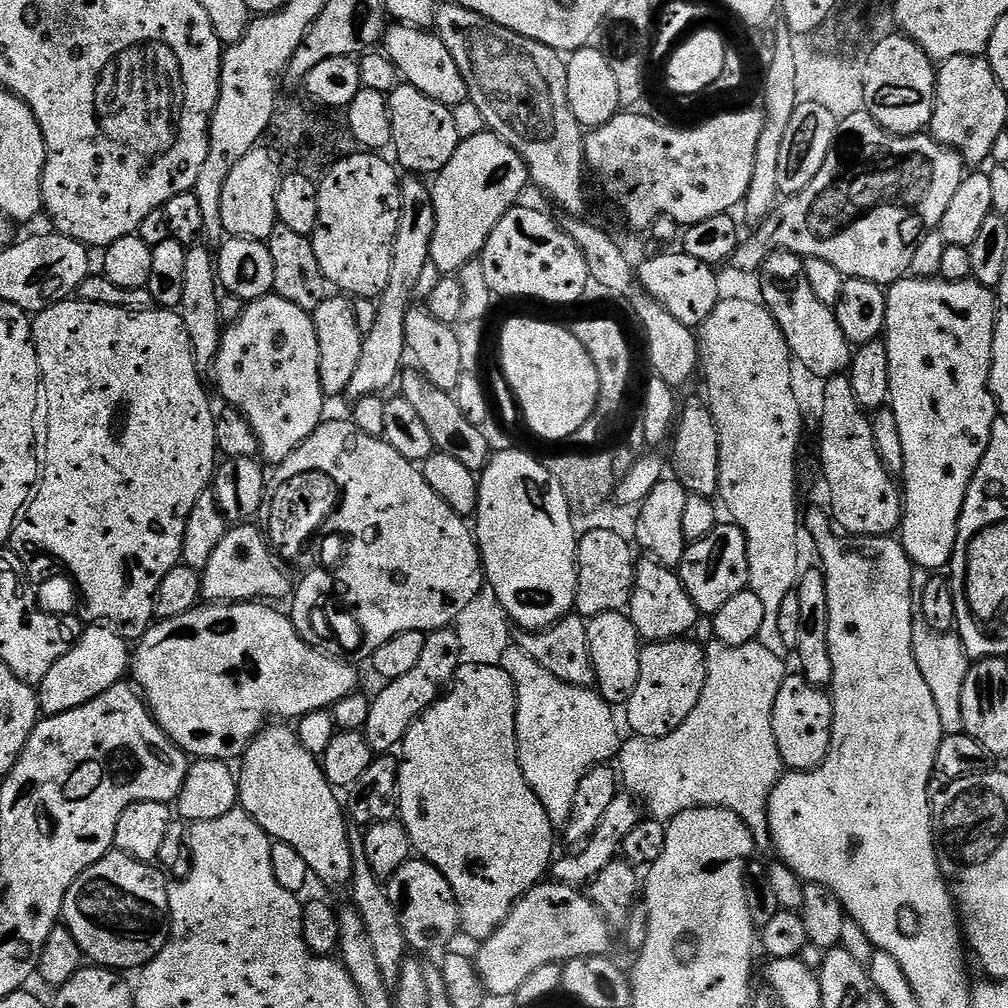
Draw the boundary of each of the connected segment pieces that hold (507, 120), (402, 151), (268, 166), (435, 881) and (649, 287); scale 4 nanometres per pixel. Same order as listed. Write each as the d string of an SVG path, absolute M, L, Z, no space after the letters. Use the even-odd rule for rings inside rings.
M455 2L448 4L441 3L436 10L436 23L434 31L440 40L446 46L446 50L450 50L450 55L454 58L454 62L458 62L458 70L462 74L462 78L466 78L466 86L468 87L468 100L474 106L478 106L478 110L482 110L482 118L485 125L496 135L501 136L508 145L515 150L518 155L528 165L528 175L533 185L537 184L546 195L552 200L557 200L562 207L568 211L568 214L580 214L584 208L584 172L586 176L586 165L584 162L584 138L585 133L582 131L580 123L574 118L574 114L570 110L570 102L568 101L568 91L566 90L566 74L568 73L568 65L565 57L561 53L556 52L550 46L546 46L537 40L526 38L522 34L518 34L509 28L498 26L494 21L488 20L482 14L478 14L472 10L466 10L462 6L458 6Z
M401 82L393 92L387 93L387 97L388 108L392 112L391 147L396 148L395 163L405 173L408 171L408 174L419 174L424 178L441 172L446 162L454 158L454 150L458 150L461 142L458 129L454 127L452 109L445 104L434 102L434 98L426 98L422 90L410 86L407 82Z
M257 146L250 154L246 154L246 158L242 158L242 162L238 162L234 170L230 170L226 186L222 186L222 226L229 237L264 242L278 223L276 199L282 165L279 159L265 148Z
M409 858L393 876L387 877L386 889L400 916L407 947L413 953L436 952L444 948L456 932L461 931L460 903L456 900L450 882L433 864L419 858ZM416 951L416 952L414 952Z
M683 250L661 252L664 252L661 256L652 256L638 264L640 287L650 299L670 310L670 314L674 314L678 322L682 322L687 328L699 329L722 299L720 280L716 277L717 269L706 262L698 262L698 258L690 258L690 254Z

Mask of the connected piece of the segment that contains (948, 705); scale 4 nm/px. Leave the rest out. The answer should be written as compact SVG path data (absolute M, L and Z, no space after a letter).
M919 610L912 613L912 645L914 658L918 662L918 670L922 670L922 678L926 678L926 686L930 686L930 694L934 694L934 706L938 706L938 718L942 722L945 736L964 731L962 722L962 686L966 686L966 674L970 667L970 657L964 648L959 635L952 632L939 632L922 618Z

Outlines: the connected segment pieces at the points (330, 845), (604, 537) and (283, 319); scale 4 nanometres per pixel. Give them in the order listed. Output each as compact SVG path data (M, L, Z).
M272 722L260 731L239 761L238 781L239 807L273 841L294 846L315 879L324 884L351 881L350 824L341 797L336 797L337 789L326 778L323 763L302 746L295 727Z
M594 529L579 537L576 545L578 590L575 611L585 618L607 612L624 612L632 600L636 585L637 557L632 557L633 545L613 530Z
M269 294L251 301L243 315L225 327L214 361L215 368L216 388L221 398L228 403L225 405L244 413L260 440L259 455L269 465L278 466L290 458L290 454L294 454L294 450L298 450L298 446L302 446L302 442L306 442L325 419L326 397L320 381L320 351L312 313L294 306L294 302L286 302L286 298Z

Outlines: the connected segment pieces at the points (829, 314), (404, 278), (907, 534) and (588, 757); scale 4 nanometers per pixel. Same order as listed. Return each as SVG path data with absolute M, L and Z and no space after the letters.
M772 254L776 256L772 256L769 258L765 264L762 264L762 272L764 268L764 277L760 280L760 296L759 299L762 301L765 308L771 312L772 317L778 322L778 326L782 330L782 334L786 338L786 342L788 343L788 348L792 351L792 355L794 357L795 363L797 365L800 364L805 368L806 371L809 372L812 376L820 376L819 378L831 378L834 376L841 375L847 369L848 365L852 362L852 354L854 351L853 345L849 344L848 339L846 338L846 334L842 334L842 326L838 326L838 318L836 317L835 311L833 309L827 308L825 304L822 302L818 302L818 298L814 298L814 289L810 287L810 281L806 279L806 270L804 269L804 260L801 257L795 254Z
M420 178L405 179L400 189L400 221L392 251L390 282L386 282L386 290L376 300L378 319L374 322L374 330L370 330L370 334L364 337L362 358L358 358L358 370L354 370L354 378L350 378L346 393L349 401L355 402L364 396L387 393L387 388L391 384L393 387L402 375L404 356L406 360L406 318L413 307L412 295L415 294L424 271L430 268L430 242L434 238L435 225L431 187Z
M905 278L891 285L886 295L884 327L890 358L890 407L894 418L898 418L904 459L904 518L898 539L917 569L944 570L952 563L966 490L982 462L982 454L986 454L986 446L990 446L990 430L998 418L996 399L988 387L998 296L971 278L962 282Z
M511 646L504 652L501 667L510 674L516 684L516 746L519 750L519 764L531 788L538 794L552 824L563 826L568 821L564 816L556 816L556 812L564 812L564 808L572 810L582 778L590 769L611 761L610 758L618 750L620 734L613 714L615 711L600 697L597 689L562 682L545 667L534 662L518 646Z

